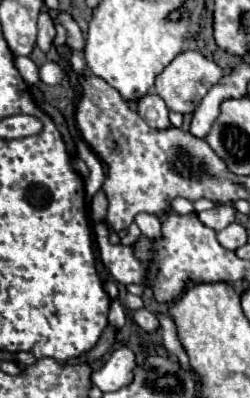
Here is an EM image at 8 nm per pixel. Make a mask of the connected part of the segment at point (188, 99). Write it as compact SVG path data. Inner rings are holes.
M188 50L178 54L168 66L166 70L160 74L160 78L156 78L156 86L154 90L158 92L158 96L168 104L168 108L172 112L178 114L190 114L196 110L196 106L200 104L200 100L204 98L204 94L222 78L224 70L216 64L216 62L208 62L200 52L196 50Z

